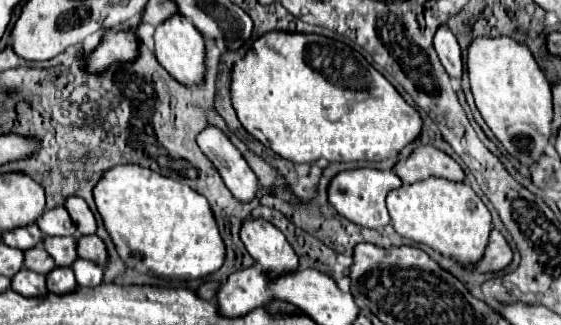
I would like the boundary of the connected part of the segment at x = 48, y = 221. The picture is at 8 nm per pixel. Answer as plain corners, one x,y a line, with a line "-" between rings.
57,206
53,210
47,210
39,220
37,226
45,236
73,236
75,224
69,218
69,212
63,206

